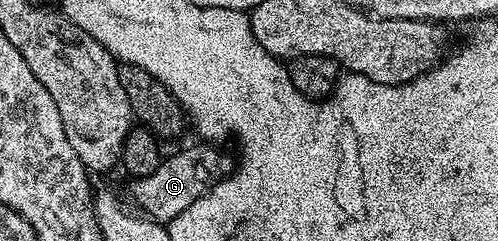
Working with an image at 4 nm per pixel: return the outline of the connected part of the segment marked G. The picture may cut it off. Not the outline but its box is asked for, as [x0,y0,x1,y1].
[128,141,234,224]

